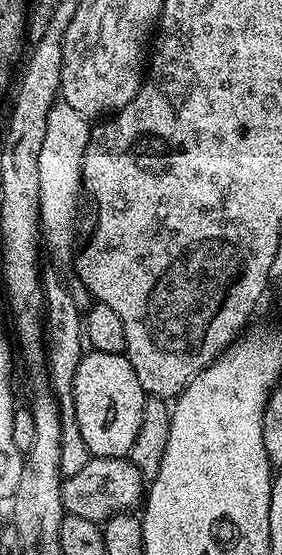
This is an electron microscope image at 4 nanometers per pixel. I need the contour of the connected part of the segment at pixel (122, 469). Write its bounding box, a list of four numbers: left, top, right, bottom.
[61,456,146,523]

